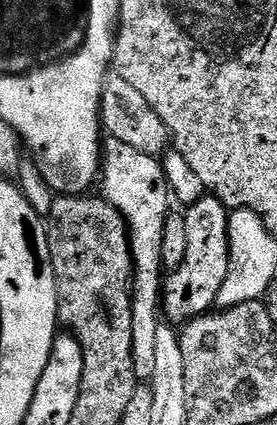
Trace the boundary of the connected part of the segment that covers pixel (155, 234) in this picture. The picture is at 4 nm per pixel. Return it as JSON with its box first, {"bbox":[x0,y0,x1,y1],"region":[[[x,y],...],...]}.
{"bbox":[100,137,206,382],"region":[[[110,137],[103,141],[100,188],[101,184],[103,199],[126,220],[134,266],[132,362],[139,381],[146,382],[156,359],[156,330],[160,323],[160,297],[164,291],[163,230],[171,207],[168,184],[186,208],[196,203],[206,191],[200,178],[193,173],[192,166],[184,162],[177,150],[169,151],[161,162],[157,157]]]}

